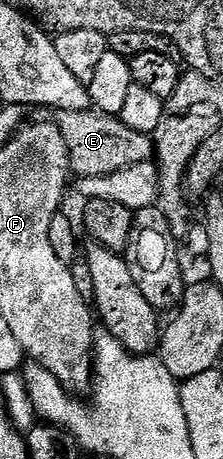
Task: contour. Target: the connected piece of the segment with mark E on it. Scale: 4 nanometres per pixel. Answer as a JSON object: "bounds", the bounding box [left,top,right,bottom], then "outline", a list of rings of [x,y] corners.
{"bounds":[59,109,155,179],"outline":[[[96,109],[60,112],[59,126],[69,150],[72,174],[81,179],[110,175],[131,165],[148,163],[155,155],[155,143],[150,136],[131,129],[120,118],[103,115]]]}

